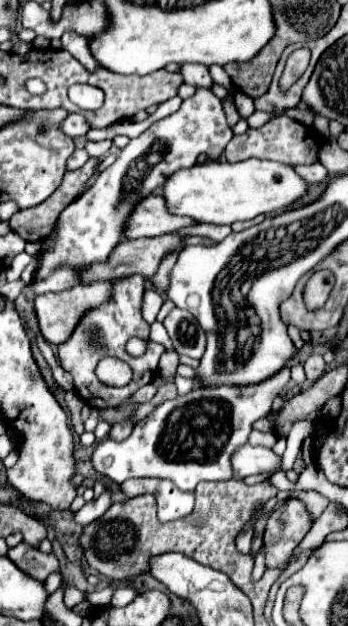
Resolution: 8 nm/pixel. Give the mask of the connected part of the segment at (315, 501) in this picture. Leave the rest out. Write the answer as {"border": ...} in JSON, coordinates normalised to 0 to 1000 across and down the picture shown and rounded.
{"border":[[[836,783],[836,784],[802,784],[796,789],[799,800],[816,800],[828,796],[853,796],[853,799],[865,799],[871,805],[876,805],[876,812],[882,812],[882,818],[894,821],[894,827],[905,831],[917,821],[922,821],[922,815],[934,815],[934,808],[945,805],[945,799],[934,796],[934,792],[922,792],[917,786],[905,786],[905,783]]]}

